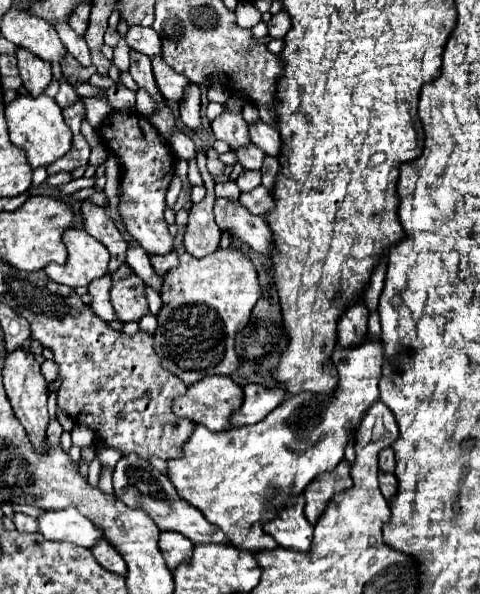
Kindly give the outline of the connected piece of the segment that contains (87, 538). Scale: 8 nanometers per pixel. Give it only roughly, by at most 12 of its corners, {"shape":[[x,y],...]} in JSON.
{"shape":[[73,506],[43,512],[39,534],[95,546],[99,528]]}

